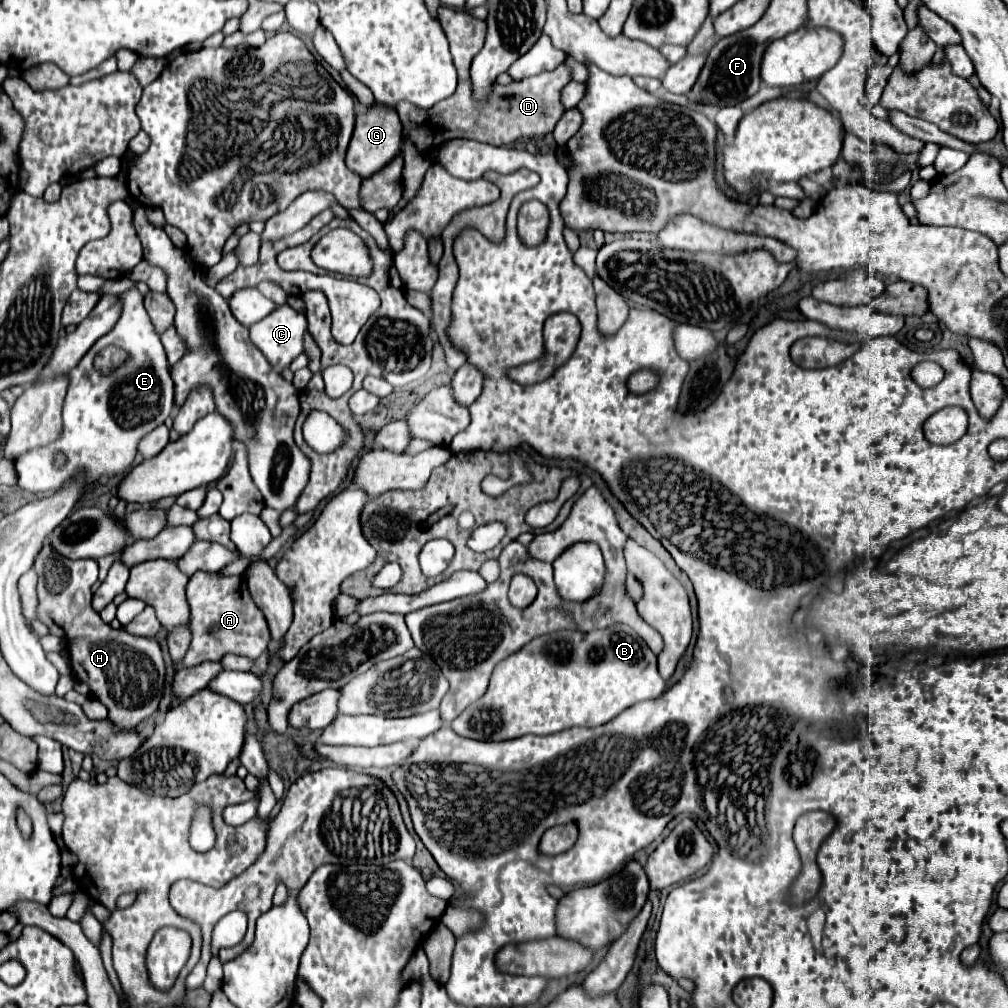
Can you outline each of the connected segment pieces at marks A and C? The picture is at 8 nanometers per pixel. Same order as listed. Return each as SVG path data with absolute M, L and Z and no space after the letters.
M195 572L187 582L187 600L191 608L191 646L183 668L199 666L205 660L219 662L225 654L259 658L267 652L269 626L265 614L249 594L249 574L223 576L219 572Z
M283 304L275 310L275 314L269 314L263 322L257 322L255 326L249 328L251 334L251 342L263 352L263 356L267 358L267 362L281 372L283 368L287 368L301 352L303 352L303 340L305 340L305 332L307 332L307 318L303 312L293 310L291 306Z

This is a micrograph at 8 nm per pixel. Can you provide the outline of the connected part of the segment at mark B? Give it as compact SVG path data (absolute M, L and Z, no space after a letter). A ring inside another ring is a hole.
M611 626L607 630L593 630L591 634L583 634L583 632L575 632L575 630L559 630L547 636L539 636L533 642L529 642L527 646L523 646L523 650L511 654L509 658L505 658L503 662L499 662L493 670L487 694L483 698L479 698L479 702L473 702L471 706L467 706L467 710L463 710L463 714L459 714L453 722L451 728L465 738L473 738L473 740L513 740L525 734L537 734L537 736L547 736L547 734L555 734L573 726L601 726L607 724L611 718L615 718L617 714L621 714L625 708L641 702L641 700L651 700L657 698L665 692L665 680L661 678L661 674L657 672L657 656L651 652L651 648L645 644L645 640L629 626Z

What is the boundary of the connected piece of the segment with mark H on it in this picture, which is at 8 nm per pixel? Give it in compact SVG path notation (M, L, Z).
M45 544L35 558L33 570L39 574L39 620L49 626L51 634L67 638L75 680L91 686L91 694L109 708L115 726L135 728L159 708L163 696L165 660L159 642L123 628L113 630L93 610L91 586L97 582L95 560L71 560Z

